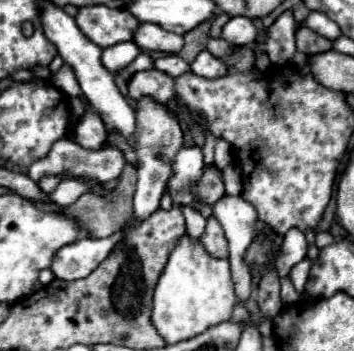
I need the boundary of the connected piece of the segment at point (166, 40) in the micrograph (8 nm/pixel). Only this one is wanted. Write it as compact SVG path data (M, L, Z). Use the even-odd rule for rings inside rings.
M141 24L133 36L133 42L141 50L177 54L183 48L183 36L163 30L157 24Z

